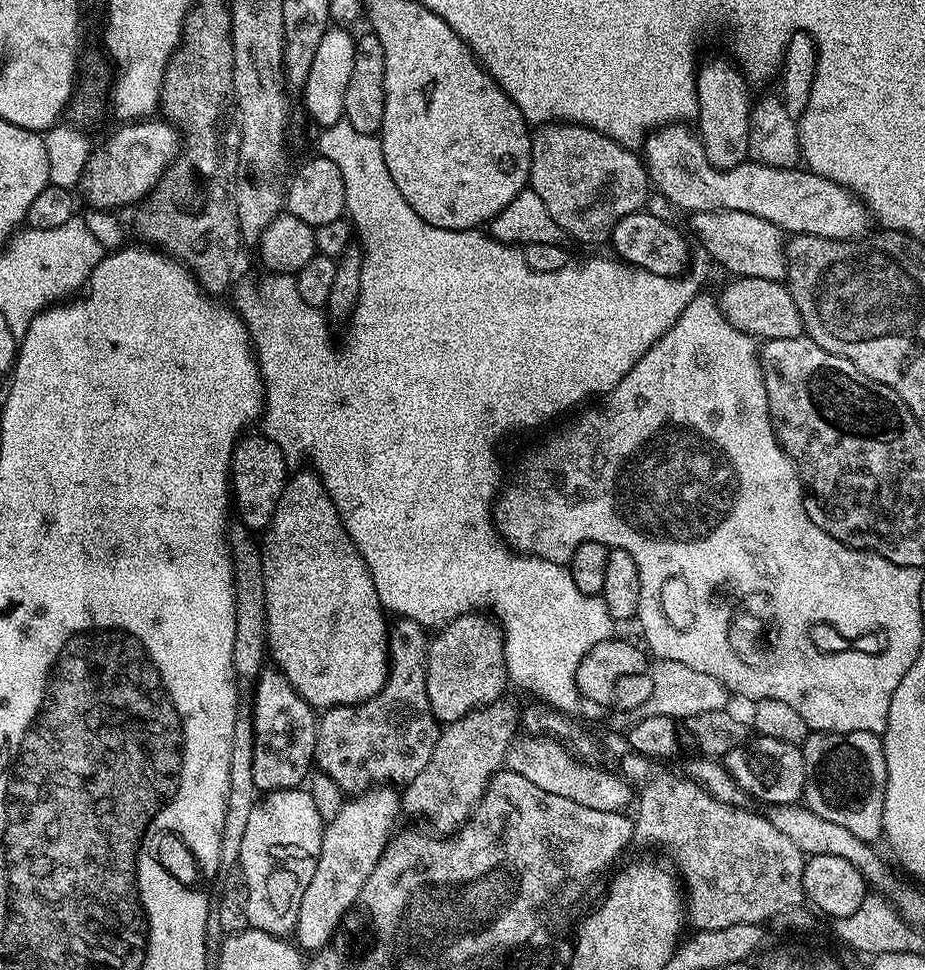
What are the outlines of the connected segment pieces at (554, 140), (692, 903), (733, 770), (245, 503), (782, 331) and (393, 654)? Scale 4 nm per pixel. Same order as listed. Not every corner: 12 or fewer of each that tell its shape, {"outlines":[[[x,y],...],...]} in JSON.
{"outlines":[[[585,124],[535,129],[528,175],[573,240],[648,203],[644,161]],[[687,775],[640,796],[634,836],[686,885],[696,930],[805,903],[806,856]],[[756,734],[722,763],[745,797],[795,805],[801,749]],[[263,434],[232,451],[239,523],[267,529],[290,465]],[[735,277],[718,303],[740,332],[803,335],[785,283]],[[397,619],[374,698],[319,717],[315,767],[344,794],[403,786],[441,729],[429,633]]]}

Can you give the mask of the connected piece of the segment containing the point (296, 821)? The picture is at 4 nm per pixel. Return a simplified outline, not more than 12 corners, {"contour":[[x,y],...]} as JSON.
{"contour":[[303,787],[257,799],[248,923],[296,931],[326,820]]}

